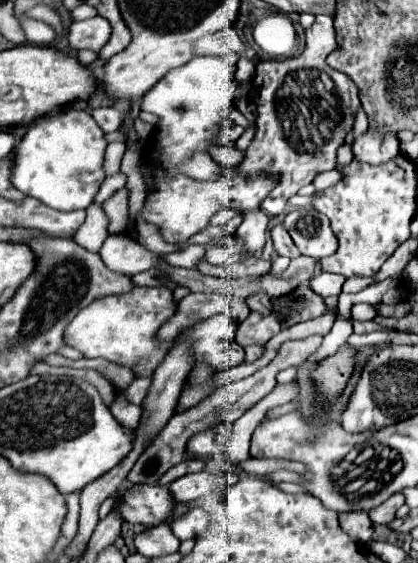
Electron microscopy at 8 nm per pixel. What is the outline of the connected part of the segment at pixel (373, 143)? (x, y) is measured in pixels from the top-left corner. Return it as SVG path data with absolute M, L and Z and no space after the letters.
M374 131L362 133L362 137L354 139L352 143L352 153L356 161L370 163L370 165L380 165L390 161L394 155L398 155L398 139L392 135L378 135Z

